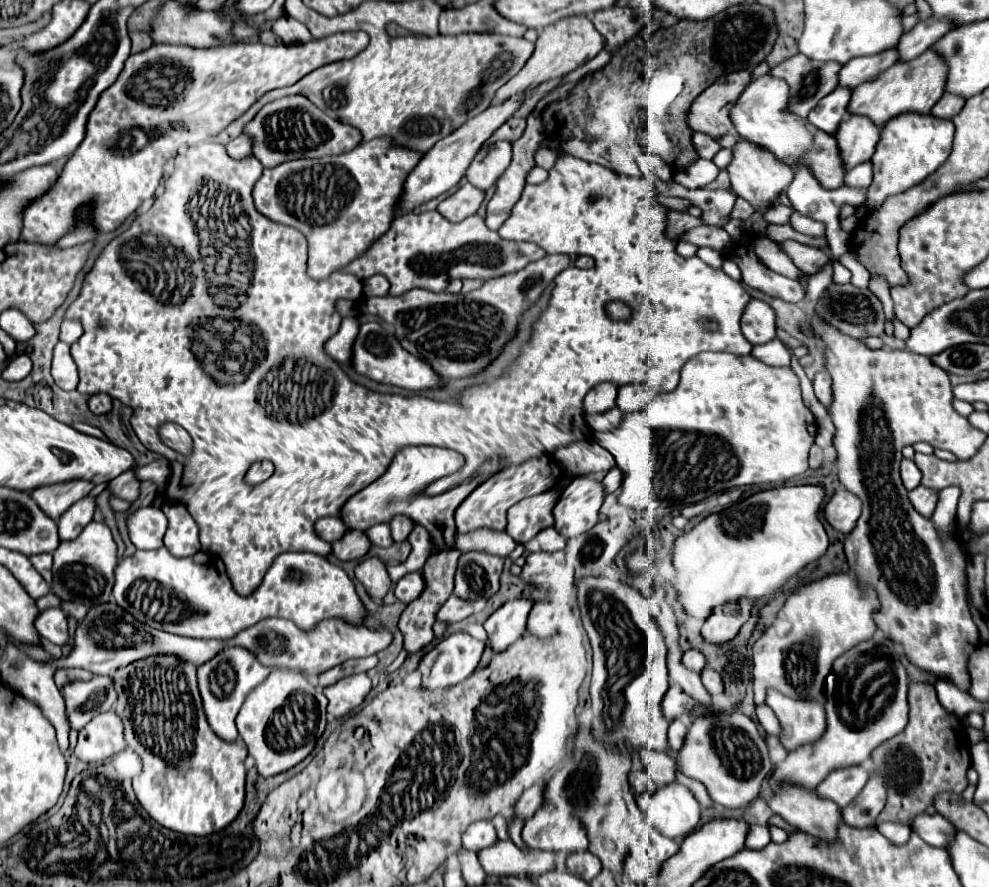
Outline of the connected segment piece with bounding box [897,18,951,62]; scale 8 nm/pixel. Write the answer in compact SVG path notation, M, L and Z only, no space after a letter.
M935 18L919 22L911 32L905 32L897 44L899 62L909 62L917 58L929 46L933 46L939 40L939 36L947 34L949 30L951 26L947 26L947 22L935 22Z

